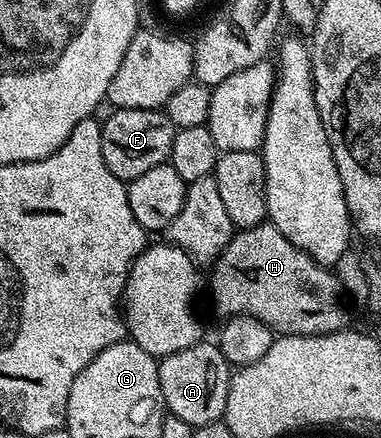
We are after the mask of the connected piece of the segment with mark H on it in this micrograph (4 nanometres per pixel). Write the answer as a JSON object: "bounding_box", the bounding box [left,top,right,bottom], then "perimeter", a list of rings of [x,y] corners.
{"bounding_box":[210,222,348,336],"perimeter":[[[270,222],[238,229],[229,246],[215,259],[210,272],[211,300],[216,314],[222,318],[259,316],[263,296],[287,296],[286,335],[324,336],[348,327],[348,301],[338,275],[328,265],[318,264],[309,254],[293,246]]]}

